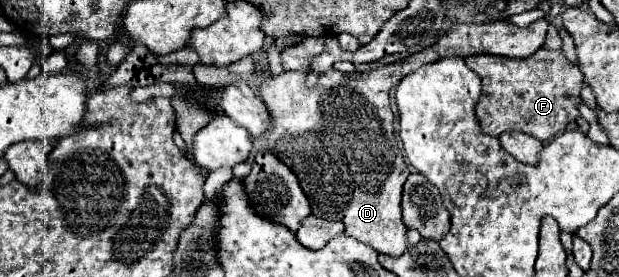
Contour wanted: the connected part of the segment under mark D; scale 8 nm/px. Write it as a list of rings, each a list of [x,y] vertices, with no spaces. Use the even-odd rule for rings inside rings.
[[[545,19],[529,27],[515,27],[507,21],[453,25],[433,47],[405,61],[365,73],[343,73],[333,67],[325,71],[313,87],[305,81],[311,67],[285,71],[261,83],[261,99],[271,113],[271,129],[265,141],[297,175],[313,215],[339,219],[349,237],[371,245],[383,255],[399,257],[407,249],[407,227],[401,219],[401,191],[409,177],[409,167],[393,133],[395,117],[389,105],[389,89],[413,69],[451,55],[469,57],[489,53],[525,59],[543,47],[547,25]]]

